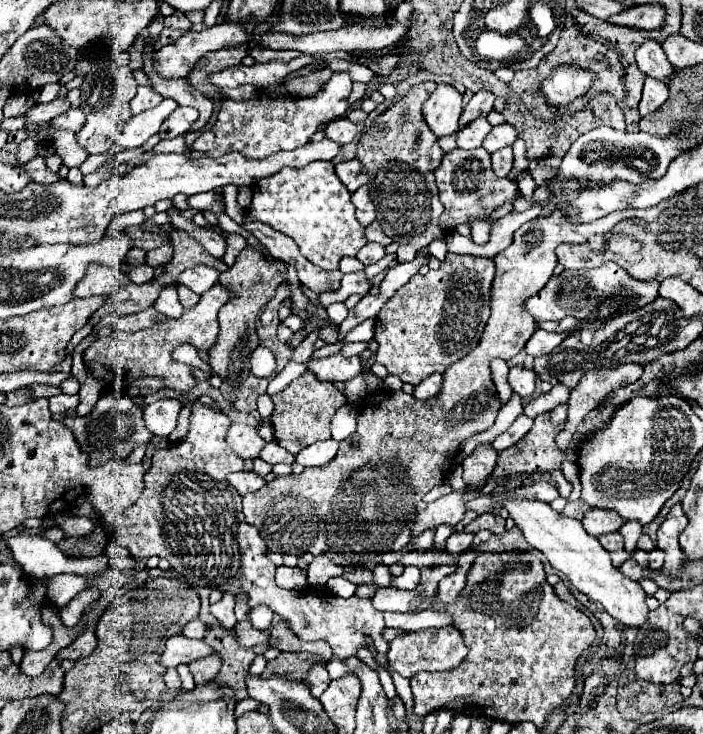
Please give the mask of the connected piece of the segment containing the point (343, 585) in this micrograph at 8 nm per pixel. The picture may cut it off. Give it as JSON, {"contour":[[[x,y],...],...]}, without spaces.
{"contour":[[[333,577],[327,581],[325,588],[328,593],[347,599],[355,594],[357,586],[342,577]]]}

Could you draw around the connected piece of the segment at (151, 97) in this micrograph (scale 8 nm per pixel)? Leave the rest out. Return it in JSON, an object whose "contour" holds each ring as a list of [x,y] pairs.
{"contour":[[[140,85],[136,97],[130,101],[130,111],[132,111],[132,115],[138,115],[138,113],[142,113],[142,111],[146,111],[150,107],[156,107],[160,101],[162,101],[162,95],[158,95],[150,87]]]}

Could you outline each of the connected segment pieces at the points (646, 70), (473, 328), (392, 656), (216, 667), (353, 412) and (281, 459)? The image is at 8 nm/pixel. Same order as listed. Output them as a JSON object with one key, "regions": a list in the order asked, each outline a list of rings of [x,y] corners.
{"regions":[[[[644,41],[638,47],[638,51],[636,51],[636,63],[638,63],[638,69],[644,75],[660,79],[664,83],[668,83],[668,79],[676,73],[676,69],[666,59],[660,43],[656,43],[656,41]]],[[[448,253],[438,271],[430,271],[426,277],[414,275],[400,287],[394,297],[382,307],[376,317],[374,339],[378,341],[376,361],[382,363],[390,375],[400,377],[404,383],[418,385],[432,373],[444,373],[454,361],[468,355],[480,341],[486,321],[490,317],[490,287],[494,281],[494,261],[474,255]]],[[[450,625],[444,629],[424,629],[418,633],[408,633],[404,637],[396,637],[390,643],[390,651],[388,651],[388,661],[390,665],[404,677],[412,677],[418,671],[446,671],[446,669],[454,669],[462,663],[462,659],[466,657],[468,649],[462,641],[462,635]]],[[[214,653],[214,655],[208,655],[204,659],[198,659],[198,661],[190,663],[188,667],[192,671],[192,677],[194,677],[196,685],[204,685],[204,683],[214,681],[214,677],[218,675],[218,671],[220,671],[220,657]]],[[[346,403],[344,407],[340,407],[332,419],[332,439],[342,441],[348,435],[352,435],[356,431],[356,419],[358,419],[358,409],[350,403]]],[[[270,441],[260,451],[260,459],[264,459],[266,463],[272,463],[272,465],[276,465],[276,463],[294,463],[294,457],[288,451],[284,451],[282,447],[278,447],[276,441]]]]}

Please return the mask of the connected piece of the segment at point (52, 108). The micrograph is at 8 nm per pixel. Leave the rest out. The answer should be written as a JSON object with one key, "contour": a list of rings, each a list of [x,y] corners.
{"contour":[[[64,97],[52,101],[52,103],[38,103],[38,105],[30,107],[30,111],[26,113],[26,117],[28,117],[28,125],[30,125],[30,123],[34,123],[34,125],[48,123],[50,119],[54,119],[54,117],[66,113],[68,109],[70,109],[70,103],[68,103]]]}

